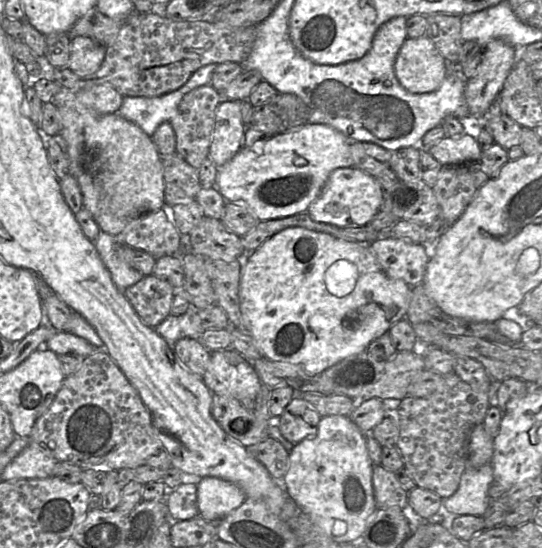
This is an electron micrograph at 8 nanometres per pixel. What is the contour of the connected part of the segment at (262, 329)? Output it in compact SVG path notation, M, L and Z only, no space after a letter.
M289 227L267 239L258 249L245 254L239 282L239 302L244 321L243 333L248 333L263 357L272 361L289 362L301 366L308 374L320 374L344 358L366 351L369 343L387 332L408 310L411 299L411 286L402 279L388 277L381 269L370 249L371 243L358 243L338 239L329 234L312 231L303 227Z

